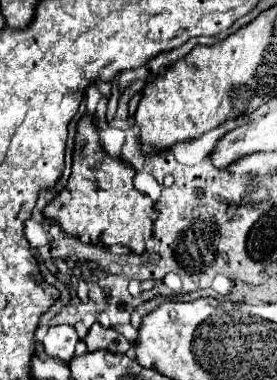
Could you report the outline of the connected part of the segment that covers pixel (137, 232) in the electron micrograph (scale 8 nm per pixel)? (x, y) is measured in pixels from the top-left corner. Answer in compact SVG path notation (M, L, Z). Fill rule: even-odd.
M84 114L78 122L70 180L66 188L48 202L44 216L56 220L66 234L88 234L92 242L102 240L104 246L122 244L136 254L142 254L146 240L152 236L154 202L150 200L150 196L134 188L134 176L134 168L130 168L122 158L106 154L100 144L94 118L90 114Z

